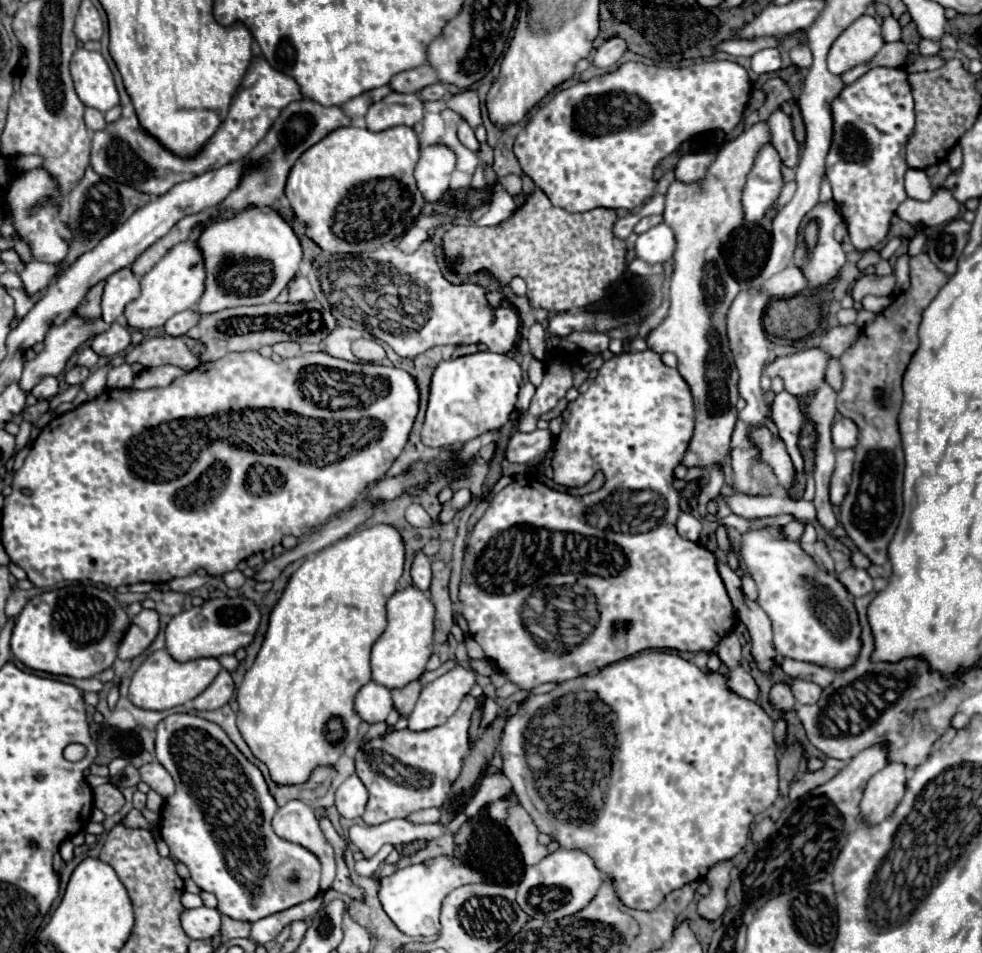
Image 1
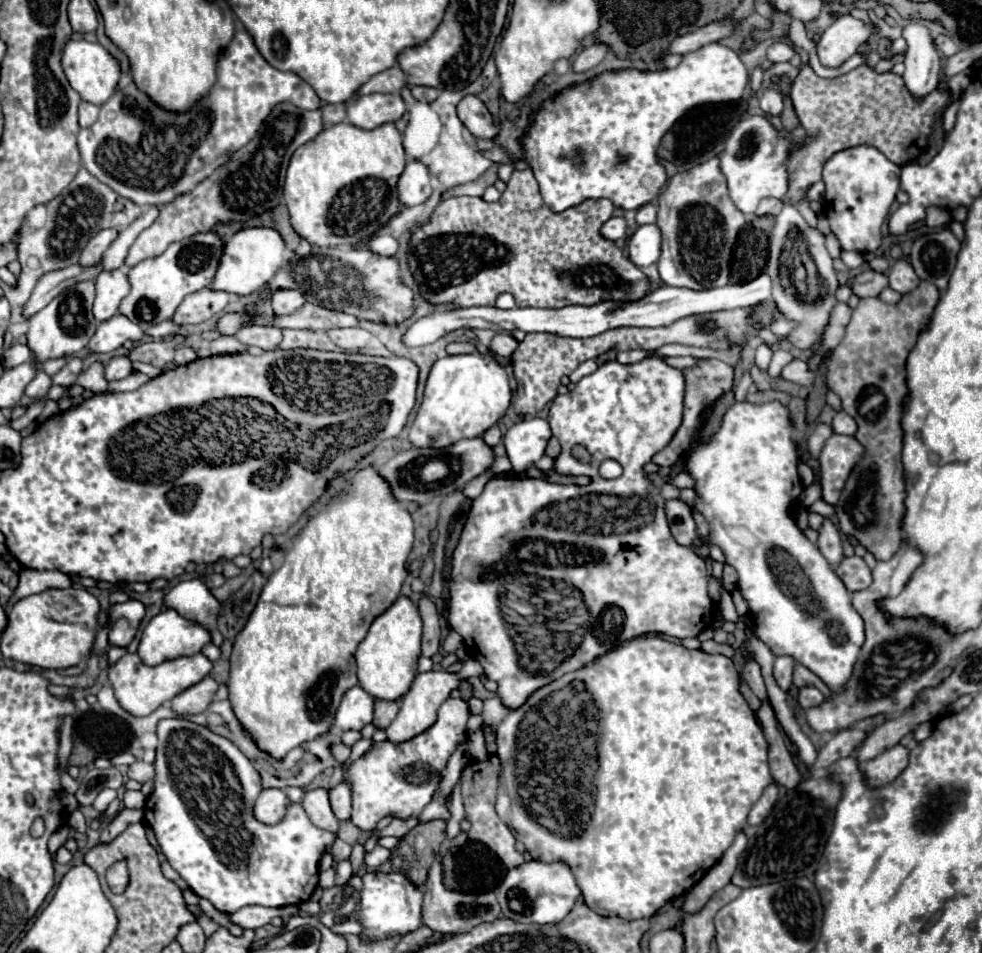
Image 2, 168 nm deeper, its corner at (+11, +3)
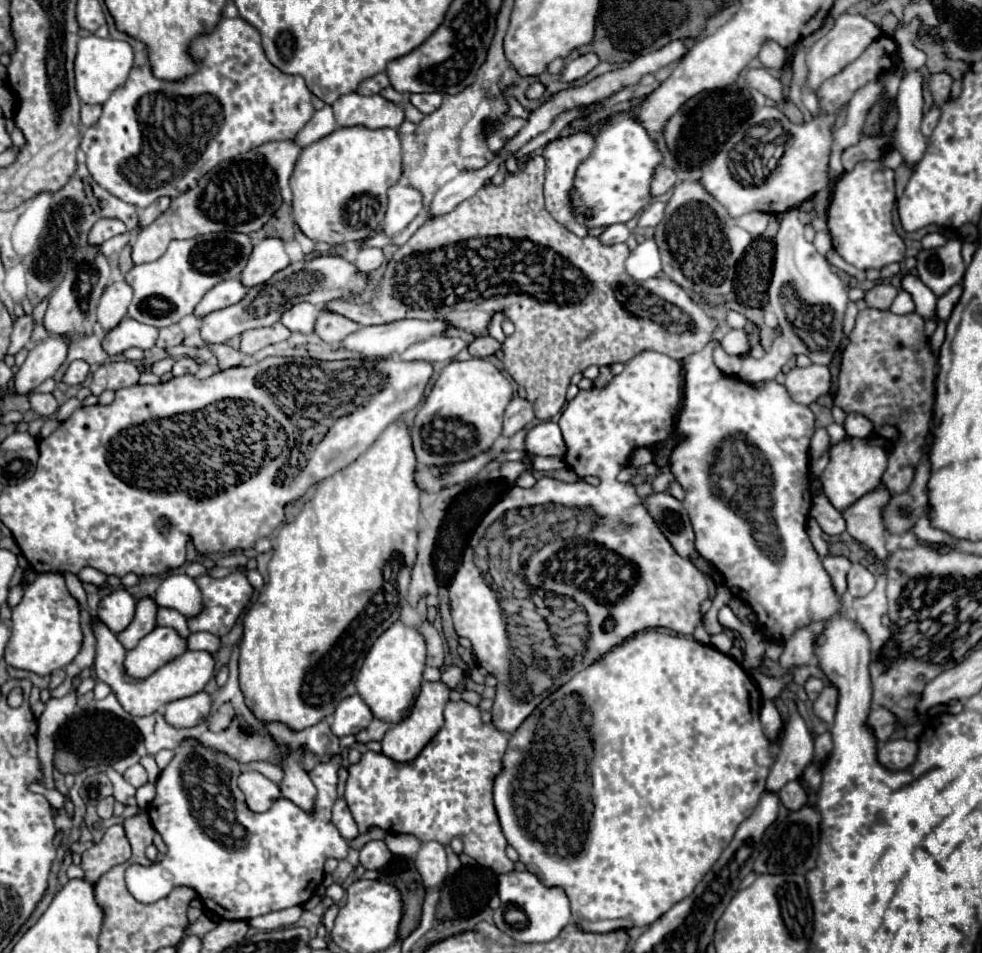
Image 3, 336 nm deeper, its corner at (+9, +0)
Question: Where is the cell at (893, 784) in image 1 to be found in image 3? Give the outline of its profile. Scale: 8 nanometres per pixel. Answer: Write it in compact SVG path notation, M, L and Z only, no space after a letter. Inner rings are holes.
M897 738L897 740L887 740L879 748L879 762L889 768L889 770L905 770L915 762L917 756L917 742Z

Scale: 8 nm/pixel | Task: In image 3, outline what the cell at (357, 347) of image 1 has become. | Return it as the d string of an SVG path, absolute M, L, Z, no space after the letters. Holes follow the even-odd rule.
M321 310L319 318L317 318L317 324L315 324L315 332L319 334L319 338L329 342L329 344L341 342L347 334L357 332L359 328L361 326L355 324L353 320L347 320L345 316L339 316L339 314L327 312L327 310Z

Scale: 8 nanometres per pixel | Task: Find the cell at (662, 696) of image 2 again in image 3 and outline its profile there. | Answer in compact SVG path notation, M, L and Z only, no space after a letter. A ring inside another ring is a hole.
M647 630L647 632L637 632L637 634L635 634L635 636L629 636L629 638L627 638L627 640L625 640L625 642L621 642L621 644L619 644L619 646L615 646L615 648L613 648L613 650L611 650L611 652L607 652L607 654L605 654L605 656L601 656L601 658L599 658L599 660L597 660L597 662L595 662L595 664L591 664L591 666L589 666L589 668L585 668L585 670L583 670L583 672L579 672L579 674L577 674L577 676L575 676L575 678L573 678L573 680L571 680L571 682L569 682L569 686L571 686L571 688L569 688L569 690L567 690L567 684L565 684L565 686L563 686L563 692L561 692L561 688L559 688L559 690L557 690L557 692L553 692L553 694L551 694L551 696L549 696L549 698L545 698L545 700L543 700L543 702L541 702L541 704L539 704L539 706L537 706L537 708L535 708L535 712L533 712L533 714L531 714L531 716L529 716L529 718L527 718L527 720L525 720L525 722L523 722L523 724L521 724L521 726L519 726L519 728L517 728L517 732L513 732L513 734L511 734L511 738L509 738L509 750L513 750L513 752L509 752L509 756L507 756L507 758L505 758L505 772L503 772L503 770L501 770L501 774L499 774L499 776L497 776L497 778L495 778L495 788L493 788L493 796L495 796L495 808L497 808L497 814L499 814L499 820L501 820L501 826L503 826L503 834L505 834L505 838L507 838L507 842L509 842L509 844L511 844L511 846L513 846L513 848L515 848L515 850L517 850L517 854L519 854L519 860L521 860L521 862L523 862L523 864L525 864L525 866L527 866L527 870L529 870L529 872L531 872L531 874L535 874L535 876L539 876L539 880L543 880L543 884L547 884L547 888L563 888L563 892L565 892L565 894L567 894L567 898L569 898L569 900L571 900L571 916L573 916L573 922L575 922L575 924L577 924L577 926L579 926L579 927L580 927L580 928L582 928L582 930L584 930L584 931L587 931L587 932L594 932L594 933L605 933L605 932L609 932L609 931L613 931L613 930L617 930L617 929L629 929L629 928L631 928L631 926L649 926L649 924L653 924L653 922L655 922L655 920L657 920L657 918L659 918L659 916L663 916L663 914L665 914L665 912L667 912L667 910L669 910L669 908L671 908L671 906L673 906L673 904L677 904L677 902L679 902L679 900L683 900L683 898L687 898L687 896L691 896L691 892L693 892L693 890L695 890L695 886L697 886L697 884L699 884L699 880L701 880L701 878L703 878L703 876L705 876L705 874L707 874L707 870L709 870L709 868L711 868L711 866L713 866L713 864L715 864L715 862L717 862L717 860L719 860L719 856L721 856L721 852L723 852L723 850L725 850L725 848L727 848L727 844L729 844L729 842L731 842L731 838L733 838L733 834L735 834L735 830L737 830L737 826L739 826L739 824L741 824L741 822L743 822L743 820L745 820L745 818L747 818L747 816L749 816L749 814L751 814L751 812L753 812L753 810L755 810L755 806L757 806L757 802L759 802L759 796L761 796L761 792L763 792L763 790L765 790L765 780L767 780L767 776L769 776L769 768L771 768L771 764L773 764L773 756L771 756L771 746L769 746L769 740L767 740L767 738L765 738L765 734L763 734L763 728L761 728L761 722L759 722L759 708L761 708L761 692L759 692L759 688L757 688L757 684L755 684L755 682L753 682L753 680L751 680L751 676L749 676L749 674L747 674L747 670L745 670L745 668L743 668L743 666L741 666L741 664L739 664L739 662L737 662L737 660L733 660L733 658L729 658L729 656L727 656L727 654L723 654L723 652L719 652L719 650L717 650L717 648L713 648L713 646L709 646L709 644L699 644L699 642L697 642L697 640L695 640L695 638L685 638L685 636L671 636L671 634L663 634L663 632L655 632L655 630ZM551 708L557 708L557 712L553 712L553 714L555 714L555 716L547 716L547 714L545 714L545 710L551 710Z

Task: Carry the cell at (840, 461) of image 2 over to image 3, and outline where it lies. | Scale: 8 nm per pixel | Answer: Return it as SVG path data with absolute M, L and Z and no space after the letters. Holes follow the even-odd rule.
M853 438L851 442L845 442L845 440L839 442L837 446L831 448L829 464L821 474L821 484L823 484L825 496L841 512L847 510L853 502L857 502L861 496L865 496L867 492L871 492L879 486L881 476L887 468L885 460L887 460L887 456L885 456L885 450L881 446L871 446L859 438Z

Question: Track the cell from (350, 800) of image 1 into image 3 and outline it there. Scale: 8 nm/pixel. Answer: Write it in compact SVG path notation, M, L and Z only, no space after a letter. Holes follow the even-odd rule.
M339 798L333 808L331 808L331 822L335 824L335 828L339 830L339 834L345 838L345 840L353 840L359 832L357 832L357 824L345 804L343 798Z

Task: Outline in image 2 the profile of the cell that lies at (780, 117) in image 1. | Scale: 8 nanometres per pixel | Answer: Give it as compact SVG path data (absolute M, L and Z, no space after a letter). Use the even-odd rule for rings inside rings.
M767 89L763 93L763 97L759 99L759 103L761 103L761 109L765 111L765 115L781 115L781 111L783 111L783 99L781 99L779 91Z

